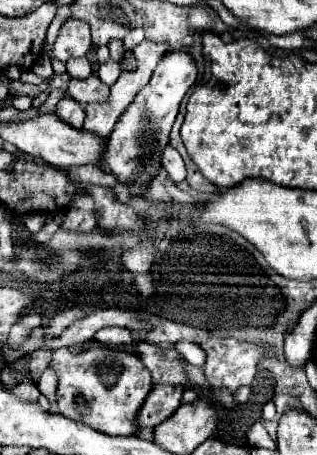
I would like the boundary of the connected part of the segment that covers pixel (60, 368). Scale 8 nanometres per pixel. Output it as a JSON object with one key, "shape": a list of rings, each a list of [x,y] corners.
{"shape":[[[89,341],[79,353],[73,353],[69,347],[55,349],[49,367],[59,379],[55,401],[61,415],[107,435],[131,435],[135,431],[135,413],[153,387],[151,375],[139,355],[121,347]]]}

